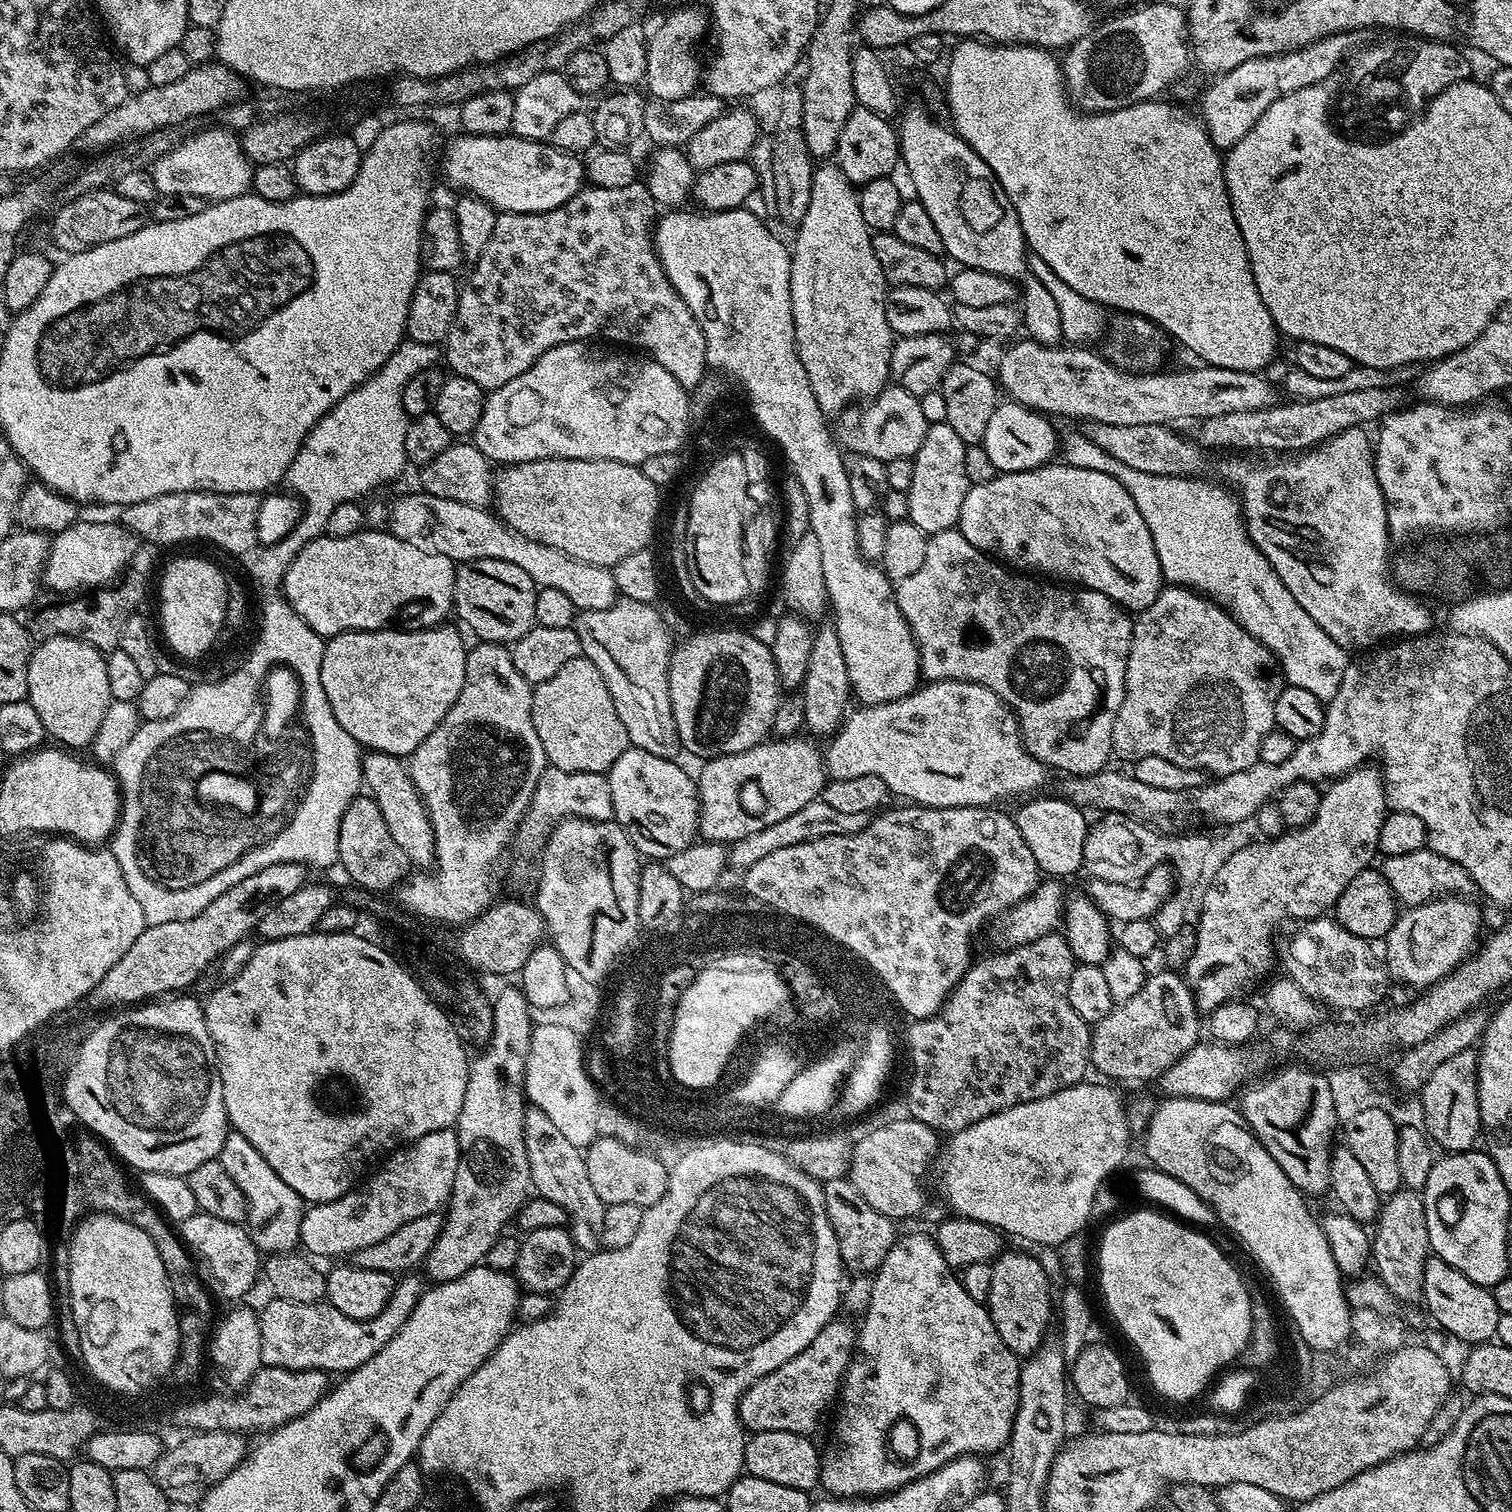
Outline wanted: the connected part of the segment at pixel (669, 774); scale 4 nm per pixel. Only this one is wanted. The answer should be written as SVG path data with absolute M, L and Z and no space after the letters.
M628 747L607 770L610 786L610 802L614 802L614 819L628 832L630 842L641 857L656 862L665 862L680 850L686 850L698 836L700 826L700 794L697 781L684 768L676 765L675 759L658 758L658 754L646 754L641 748Z

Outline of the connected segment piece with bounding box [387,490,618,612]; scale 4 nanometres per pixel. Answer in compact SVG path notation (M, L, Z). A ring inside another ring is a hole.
M415 490L409 496L400 496L392 504L387 527L392 535L426 550L430 554L442 554L453 562L466 560L501 560L514 562L514 566L526 570L537 589L562 590L574 602L579 611L606 610L616 603L618 593L611 568L594 566L578 558L570 558L554 546L546 546L518 534L500 518L484 508L475 508L463 498L449 500L447 495L432 496L429 492Z

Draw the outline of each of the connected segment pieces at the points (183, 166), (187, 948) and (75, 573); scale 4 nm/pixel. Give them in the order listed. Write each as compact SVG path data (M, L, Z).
M211 126L173 145L152 165L150 175L159 194L198 194L215 202L245 195L252 186L254 165L246 158L239 135L226 128Z
M282 862L274 866L266 866L266 870L258 870L258 874L250 874L250 878L242 878L238 886L230 886L226 894L218 894L202 914L194 914L194 918L186 918L182 922L162 922L161 924L149 924L138 938L134 938L134 946L106 970L106 978L94 986L94 990L86 997L86 1004L92 1008L112 1008L108 1010L120 1010L125 1006L136 1006L141 1002L151 1001L153 998L164 998L169 994L188 990L192 983L219 958L223 952L228 952L247 932L256 932L258 922L282 898L294 894L309 879L310 872L305 865L294 862Z
M77 519L75 524L51 537L48 557L42 573L43 587L53 588L54 591L60 592L56 594L72 594L77 590L95 590L105 584L110 584L131 565L128 563L136 556L136 544L138 545L137 536L119 522L103 524L100 520Z

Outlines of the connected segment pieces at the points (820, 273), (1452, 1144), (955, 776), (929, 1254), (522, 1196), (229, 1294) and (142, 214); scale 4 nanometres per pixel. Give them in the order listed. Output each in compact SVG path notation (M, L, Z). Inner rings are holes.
M821 164L824 165L812 173L810 206L806 206L806 218L795 229L796 245L793 243L790 248L790 298L796 349L802 366L806 366L806 378L810 378L814 398L818 398L818 406L825 414L839 414L857 402L871 400L889 387L894 335L886 320L886 281L878 258L874 258L873 233L862 218L857 189L842 174L839 164Z
M1473 1049L1454 1054L1447 1062L1442 1062L1434 1074L1424 1083L1418 1093L1420 1108L1424 1111L1422 1128L1437 1149L1445 1148L1445 1153L1471 1152L1477 1147L1476 1139L1482 1133L1480 1107L1478 1106L1478 1082L1476 1081L1476 1057Z
M933 680L917 687L909 696L891 700L885 704L870 704L860 706L845 719L835 736L827 741L828 749L823 749L824 767L827 775L833 780L838 778L859 778L861 774L874 774L874 778L882 778L886 782L889 793L893 797L905 796L905 801L925 808L982 808L995 805L996 800L1004 800L1007 796L1020 796L1023 792L1032 792L1044 784L1044 779L1050 775L1049 769L1038 758L1034 758L1025 750L1024 741L1020 735L1020 723L1012 713L1012 708L994 690L981 684L966 682L965 680Z
M908 1232L901 1235L892 1244L891 1250L886 1254L886 1258L882 1262L882 1266L876 1269L872 1276L872 1289L870 1290L870 1300L868 1307L862 1313L862 1319L859 1321L858 1331L856 1334L856 1346L852 1353L852 1361L848 1363L848 1369L844 1371L844 1383L840 1385L838 1393L838 1408L840 1404L840 1413L836 1416L836 1441L827 1449L823 1449L820 1457L820 1482L819 1487L825 1488L825 1493L831 1494L836 1498L871 1498L873 1496L883 1496L890 1492L896 1492L902 1486L906 1486L910 1482L914 1482L918 1478L922 1478L926 1474L930 1474L934 1470L938 1470L944 1464L948 1464L952 1460L958 1459L959 1456L974 1456L977 1454L985 1454L984 1452L996 1452L1005 1447L1008 1441L1012 1438L1012 1427L1014 1426L1014 1418L1018 1410L1018 1398L1020 1397L1020 1365L1022 1363L1021 1357L1016 1356L1008 1349L1006 1342L1002 1342L1002 1338L998 1334L998 1330L994 1326L994 1322L990 1318L987 1307L981 1301L970 1298L970 1294L966 1294L964 1289L964 1281L946 1262L946 1258L942 1258L942 1250L936 1245L935 1239L931 1235L928 1236L924 1232Z
M516 986L494 996L492 1033L483 1045L484 1053L468 1066L466 1098L462 1098L462 1114L454 1125L460 1143L458 1170L444 1225L422 1265L423 1275L432 1284L445 1284L477 1267L530 1198L530 1163L523 1142L524 1059L530 1050L526 1050L526 1024L516 1024L518 1018L524 1020L524 1012L520 1012L523 997Z
M197 1210L190 1218L179 1221L178 1235L196 1264L200 1281L217 1301L243 1301L240 1299L261 1279L262 1253L244 1224L226 1222L226 1218L214 1218L214 1214Z
M98 188L73 200L65 200L59 206L61 208L57 210L56 217L52 220L52 240L64 251L64 254L85 252L94 246L102 246L102 242L118 242L118 238L126 238L148 227L150 223L150 212L145 204L133 202L131 198L122 198L122 194L108 188Z

